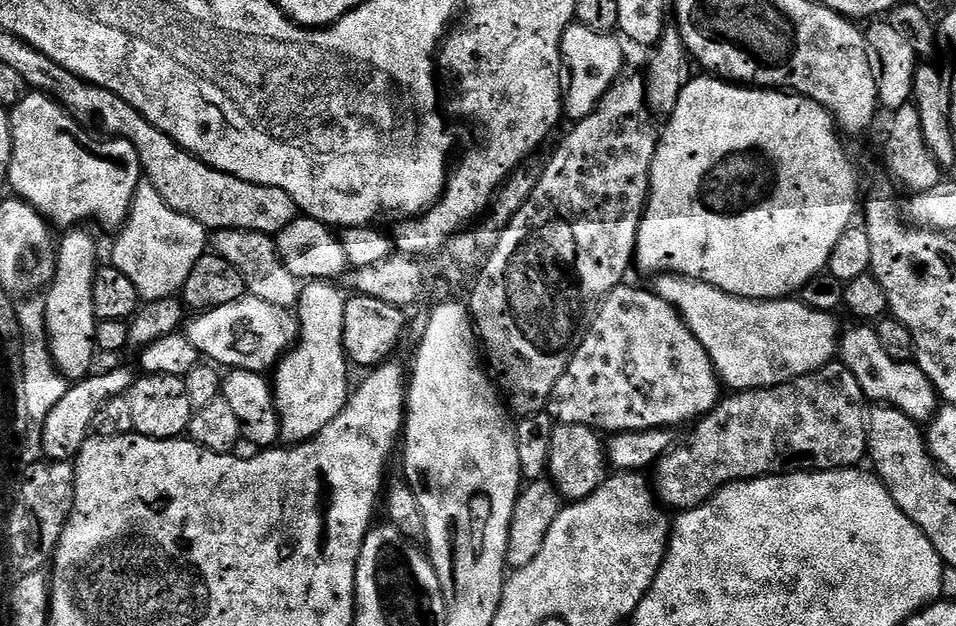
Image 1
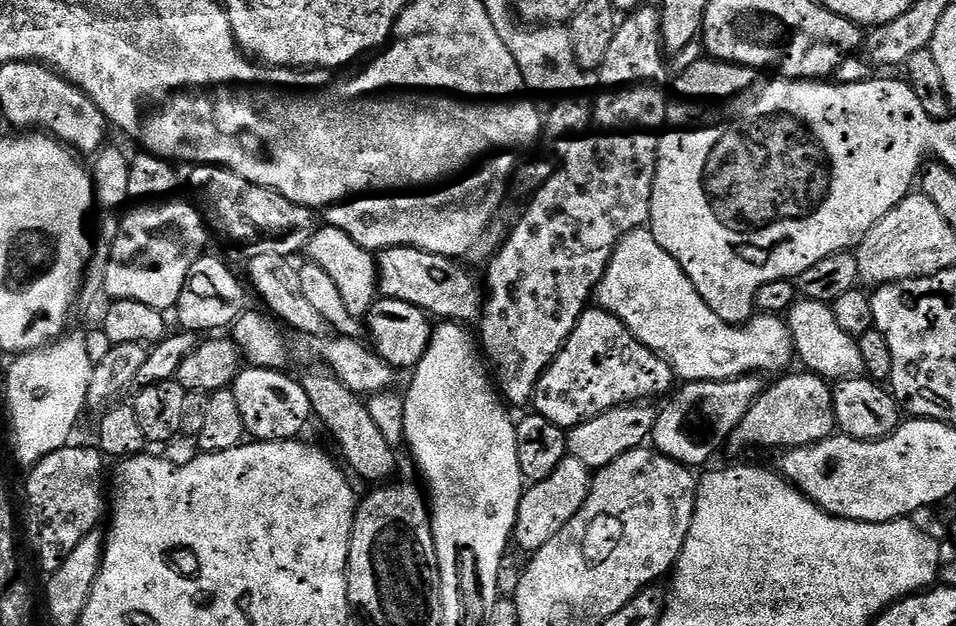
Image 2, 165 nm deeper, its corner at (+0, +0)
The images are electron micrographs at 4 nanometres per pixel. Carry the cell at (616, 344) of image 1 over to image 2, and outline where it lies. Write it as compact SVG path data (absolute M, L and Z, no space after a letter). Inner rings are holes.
M589 306L580 315L576 328L554 358L554 362L542 374L536 384L534 408L537 413L559 428L576 428L595 416L601 416L606 410L620 408L623 404L635 405L637 402L652 402L655 396L667 397L673 391L674 373L668 362L654 350L650 350L623 324L614 314L605 308Z

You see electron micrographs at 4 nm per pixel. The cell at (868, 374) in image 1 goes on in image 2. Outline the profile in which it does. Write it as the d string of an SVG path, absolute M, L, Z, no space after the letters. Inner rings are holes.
M802 298L789 309L786 323L792 332L793 347L807 371L823 376L829 382L853 379L855 368L864 364L864 352L859 348L857 337L846 334L839 326L831 305L817 300Z

